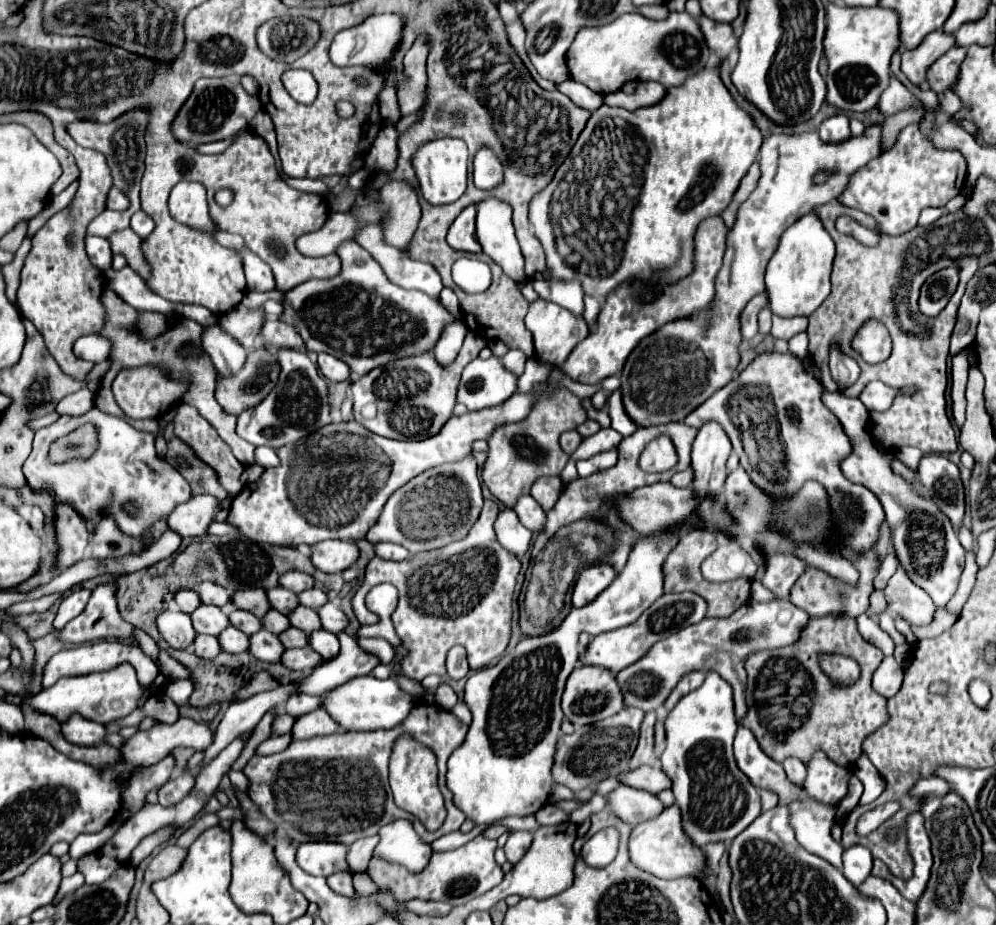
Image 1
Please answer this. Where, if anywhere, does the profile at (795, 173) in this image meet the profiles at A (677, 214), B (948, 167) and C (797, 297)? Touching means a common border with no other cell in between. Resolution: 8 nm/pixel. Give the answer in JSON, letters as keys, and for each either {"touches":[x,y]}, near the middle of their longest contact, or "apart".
{"A":{"touches":[759,148]},"B":{"touches":[857,170]},"C":{"touches":[777,246]}}

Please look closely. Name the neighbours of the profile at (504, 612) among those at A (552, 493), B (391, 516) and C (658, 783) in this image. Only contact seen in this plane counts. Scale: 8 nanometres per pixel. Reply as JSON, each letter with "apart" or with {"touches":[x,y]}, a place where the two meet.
{"A":"apart","B":{"touches":[454,541]},"C":"apart"}

